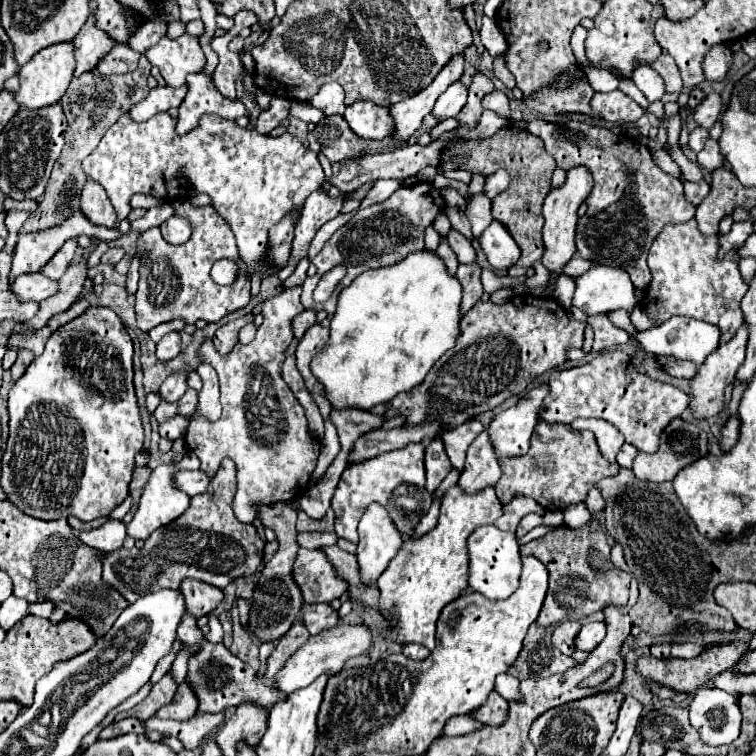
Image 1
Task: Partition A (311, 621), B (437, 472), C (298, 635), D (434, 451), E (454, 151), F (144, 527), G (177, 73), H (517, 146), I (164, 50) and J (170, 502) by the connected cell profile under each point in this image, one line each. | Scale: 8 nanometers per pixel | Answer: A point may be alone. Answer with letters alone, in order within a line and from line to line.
A
B D
C
E H
F J
G I

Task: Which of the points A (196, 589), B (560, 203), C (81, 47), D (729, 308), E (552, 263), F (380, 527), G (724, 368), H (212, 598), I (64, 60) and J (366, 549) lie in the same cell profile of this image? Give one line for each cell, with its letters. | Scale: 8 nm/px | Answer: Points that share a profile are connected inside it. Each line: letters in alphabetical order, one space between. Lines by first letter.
A H
B E
C
D
F J
G
I

